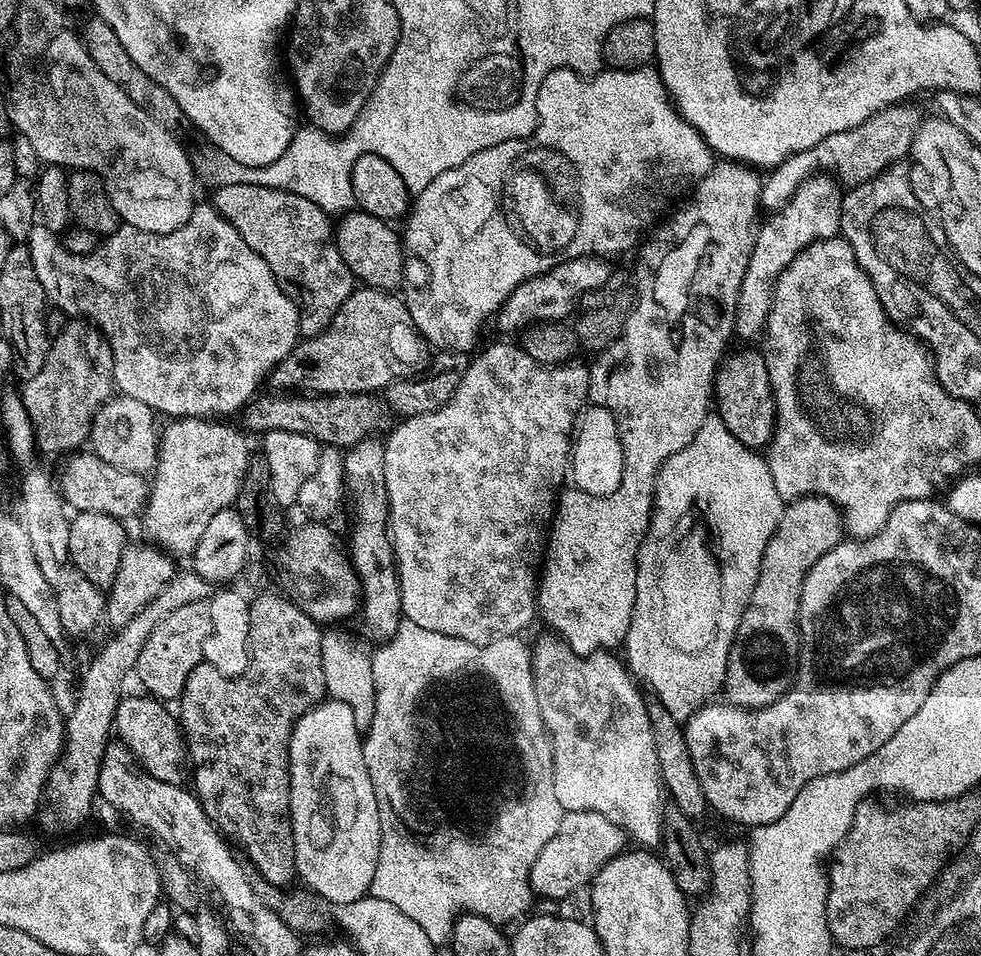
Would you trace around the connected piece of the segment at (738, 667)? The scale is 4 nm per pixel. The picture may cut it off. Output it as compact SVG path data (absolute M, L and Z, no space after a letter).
M815 494L802 496L785 507L770 542L766 542L754 594L750 594L750 602L742 614L742 622L738 622L734 642L730 646L722 689L723 695L728 695L725 696L727 703L755 710L778 702L778 698L788 693L796 675L796 657L800 655L800 628L796 624L796 615L800 609L802 582L814 566L814 562L818 562L822 554L834 550L834 546L840 543L844 535L844 522L840 509L824 496Z

